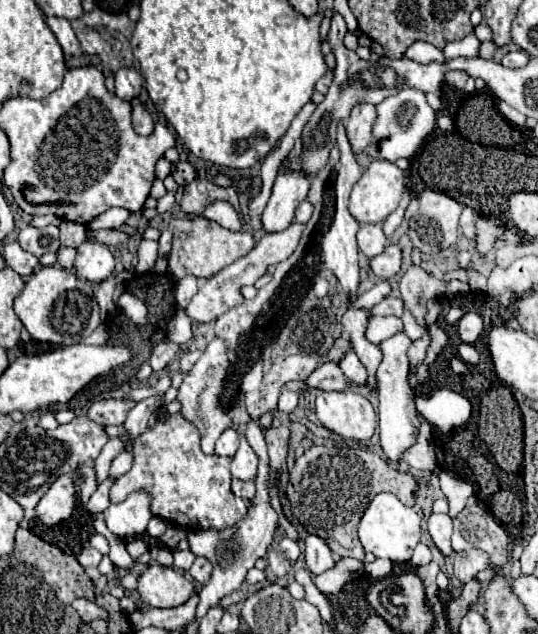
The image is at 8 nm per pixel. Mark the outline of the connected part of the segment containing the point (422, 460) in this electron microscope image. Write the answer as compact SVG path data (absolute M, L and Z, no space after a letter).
M417 413L417 419L419 419L419 433L415 443L403 453L403 461L415 471L433 471L437 467L437 461L435 461L431 425L423 423L421 413Z

